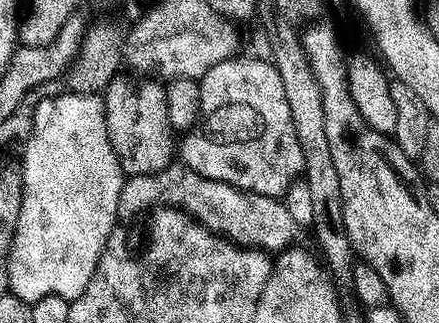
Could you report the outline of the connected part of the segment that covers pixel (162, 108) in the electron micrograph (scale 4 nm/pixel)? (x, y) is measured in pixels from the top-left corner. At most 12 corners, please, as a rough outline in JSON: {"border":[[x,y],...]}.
{"border":[[117,76],[107,135],[125,175],[173,163],[164,86]]}

